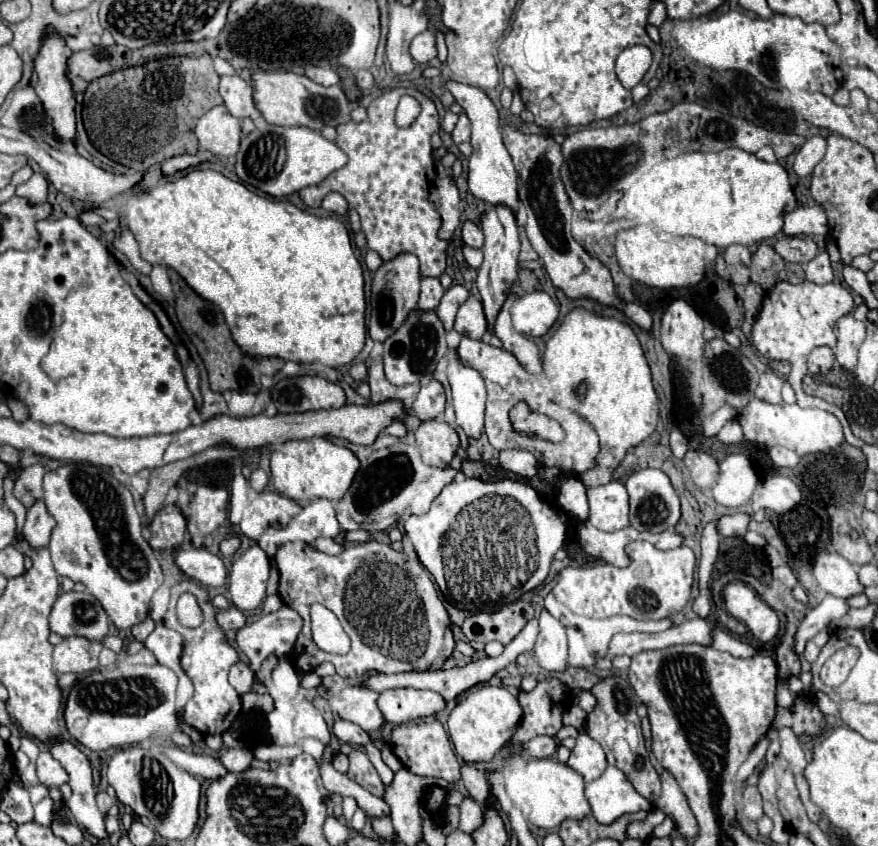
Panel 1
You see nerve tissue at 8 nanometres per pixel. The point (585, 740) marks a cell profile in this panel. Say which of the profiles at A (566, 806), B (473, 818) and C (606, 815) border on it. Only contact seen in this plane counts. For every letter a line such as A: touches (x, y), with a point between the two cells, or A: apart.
A: touches (577, 772)
B: apart
C: touches (598, 776)

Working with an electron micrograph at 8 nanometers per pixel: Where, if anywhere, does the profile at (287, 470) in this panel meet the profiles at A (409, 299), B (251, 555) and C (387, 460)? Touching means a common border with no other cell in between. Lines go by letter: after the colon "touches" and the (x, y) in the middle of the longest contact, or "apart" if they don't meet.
A: apart
B: apart
C: touches (351, 483)

